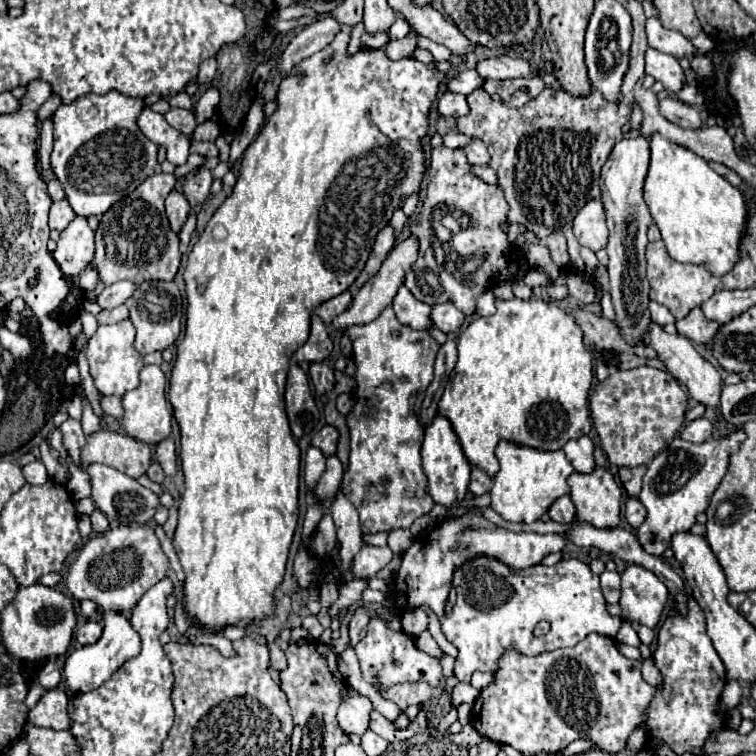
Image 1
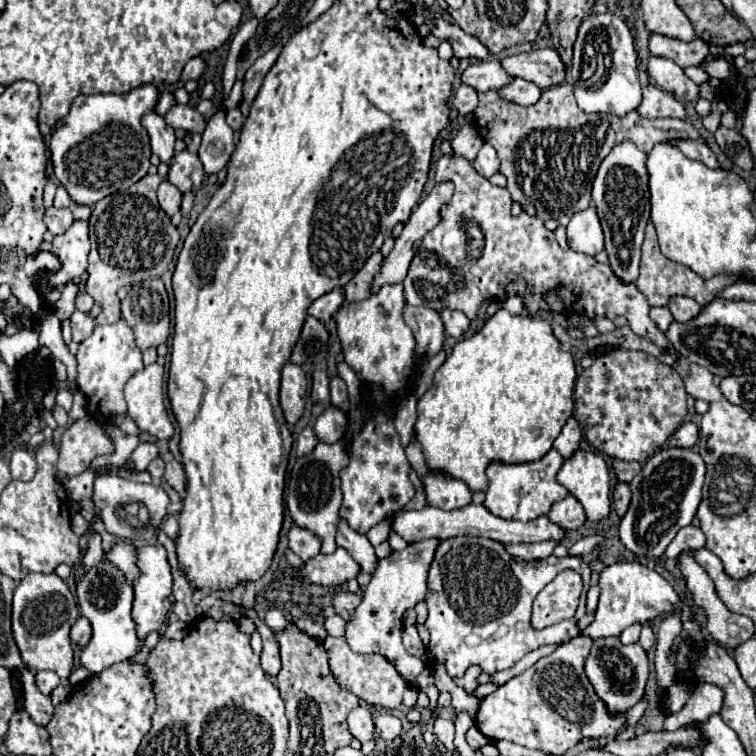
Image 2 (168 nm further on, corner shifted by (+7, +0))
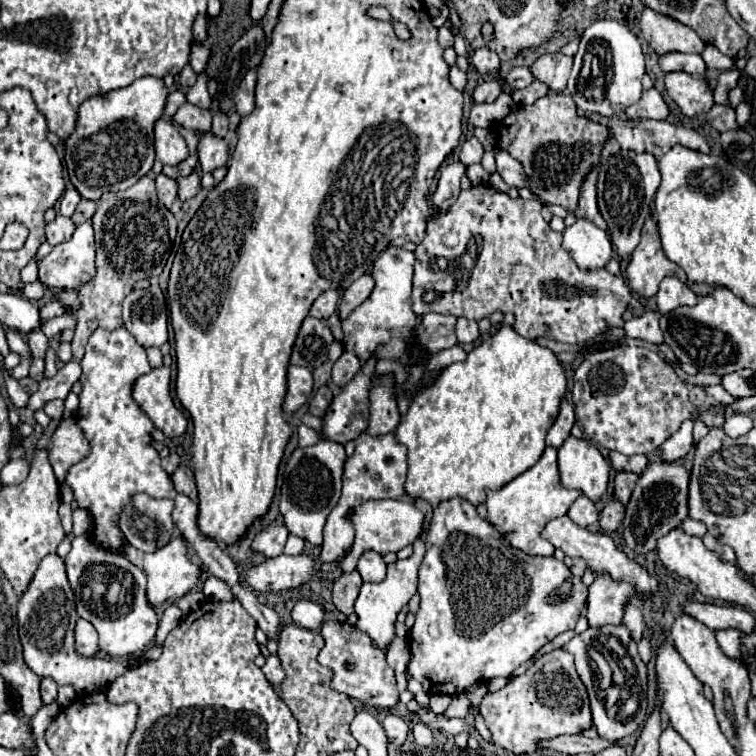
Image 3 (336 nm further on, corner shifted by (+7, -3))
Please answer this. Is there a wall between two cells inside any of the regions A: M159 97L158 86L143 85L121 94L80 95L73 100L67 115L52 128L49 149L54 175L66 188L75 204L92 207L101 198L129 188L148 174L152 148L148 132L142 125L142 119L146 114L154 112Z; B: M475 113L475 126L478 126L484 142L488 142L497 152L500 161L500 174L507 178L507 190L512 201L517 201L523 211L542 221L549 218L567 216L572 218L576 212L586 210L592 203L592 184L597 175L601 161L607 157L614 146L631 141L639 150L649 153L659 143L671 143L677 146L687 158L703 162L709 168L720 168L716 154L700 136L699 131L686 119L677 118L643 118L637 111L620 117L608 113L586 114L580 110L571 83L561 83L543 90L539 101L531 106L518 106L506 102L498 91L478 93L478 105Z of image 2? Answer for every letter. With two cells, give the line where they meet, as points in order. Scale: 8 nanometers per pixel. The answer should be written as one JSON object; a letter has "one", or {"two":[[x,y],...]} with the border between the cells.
{"A":"one","B":{"two":[[701,139],[678,137],[673,138],[669,142]]}}

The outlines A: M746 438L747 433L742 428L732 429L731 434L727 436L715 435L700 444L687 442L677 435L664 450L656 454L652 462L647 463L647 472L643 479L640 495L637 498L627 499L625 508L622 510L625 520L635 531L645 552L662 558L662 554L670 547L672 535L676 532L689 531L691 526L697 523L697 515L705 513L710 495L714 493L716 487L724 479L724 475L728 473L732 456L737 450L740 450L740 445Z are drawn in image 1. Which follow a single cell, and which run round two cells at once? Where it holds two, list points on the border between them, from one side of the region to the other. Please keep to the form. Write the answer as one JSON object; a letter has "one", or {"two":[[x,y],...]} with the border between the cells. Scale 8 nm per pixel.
{"A":{"two":[[637,497],[645,509],[646,515],[645,520],[635,531]]}}

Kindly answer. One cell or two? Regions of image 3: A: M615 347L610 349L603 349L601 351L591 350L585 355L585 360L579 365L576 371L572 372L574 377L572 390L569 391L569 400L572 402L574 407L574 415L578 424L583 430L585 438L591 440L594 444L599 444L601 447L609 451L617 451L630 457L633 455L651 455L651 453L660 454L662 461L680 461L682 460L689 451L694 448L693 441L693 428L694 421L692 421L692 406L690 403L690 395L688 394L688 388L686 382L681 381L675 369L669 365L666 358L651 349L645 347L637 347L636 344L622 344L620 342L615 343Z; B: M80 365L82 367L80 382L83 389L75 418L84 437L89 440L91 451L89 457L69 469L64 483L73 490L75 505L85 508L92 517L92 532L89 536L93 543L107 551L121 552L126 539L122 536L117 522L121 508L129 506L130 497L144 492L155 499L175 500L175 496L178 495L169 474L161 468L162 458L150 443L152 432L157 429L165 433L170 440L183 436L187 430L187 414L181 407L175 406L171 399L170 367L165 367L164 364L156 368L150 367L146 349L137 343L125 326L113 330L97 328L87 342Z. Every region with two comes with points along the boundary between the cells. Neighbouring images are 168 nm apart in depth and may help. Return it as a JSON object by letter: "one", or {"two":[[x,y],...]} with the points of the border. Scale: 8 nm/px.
{"A":{"two":[[690,419],[685,420],[658,451]]},"B":{"two":[[152,368],[142,374],[132,384],[130,395],[152,422],[155,430]]}}

